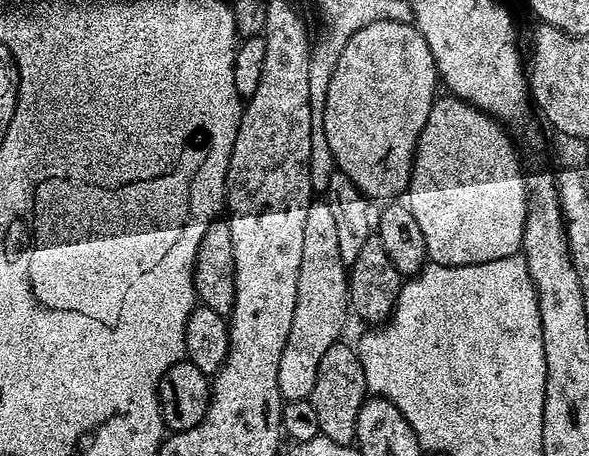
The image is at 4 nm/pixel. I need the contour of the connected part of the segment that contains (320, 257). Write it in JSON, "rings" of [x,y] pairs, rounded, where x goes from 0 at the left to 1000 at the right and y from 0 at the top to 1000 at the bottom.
{"rings":[[[540,436],[523,454],[523,480],[516,480],[516,568],[509,568],[503,682],[472,798],[472,849],[486,879],[525,873],[550,770],[582,737],[587,686],[591,695],[591,594],[577,555],[570,482],[552,439]]]}

